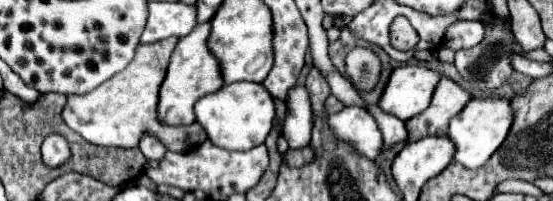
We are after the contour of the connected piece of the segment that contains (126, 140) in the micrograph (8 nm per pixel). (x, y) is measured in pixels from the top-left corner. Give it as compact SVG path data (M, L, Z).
M176 38L154 44L140 44L134 60L122 72L106 80L106 84L100 84L94 92L82 96L68 96L66 108L62 112L64 122L84 140L96 146L134 148L144 132L150 132L166 146L166 150L172 152L188 152L200 146L208 136L198 122L188 126L168 126L158 120L158 90L166 76L168 60L176 44Z

